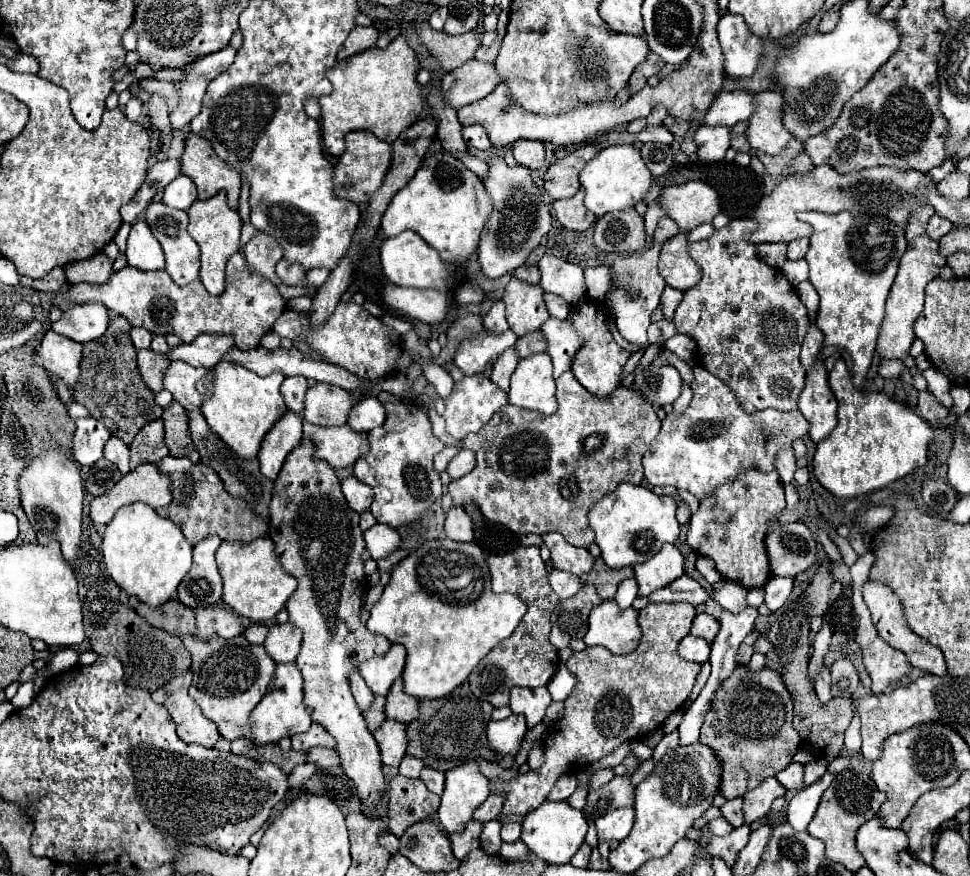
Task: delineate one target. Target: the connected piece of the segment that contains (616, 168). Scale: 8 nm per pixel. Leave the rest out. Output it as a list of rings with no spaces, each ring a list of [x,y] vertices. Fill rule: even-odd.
[[[612,145],[602,149],[594,159],[584,165],[584,169],[580,171],[580,185],[586,191],[584,205],[596,217],[602,217],[610,211],[634,207],[638,201],[642,201],[652,185],[652,175],[634,145]]]

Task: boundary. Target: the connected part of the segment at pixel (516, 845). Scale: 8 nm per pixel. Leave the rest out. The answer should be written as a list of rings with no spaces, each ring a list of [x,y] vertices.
[[[514,841],[514,843],[504,843],[500,849],[500,855],[504,859],[524,859],[526,855],[530,855],[530,849],[526,847],[526,843],[522,841]]]

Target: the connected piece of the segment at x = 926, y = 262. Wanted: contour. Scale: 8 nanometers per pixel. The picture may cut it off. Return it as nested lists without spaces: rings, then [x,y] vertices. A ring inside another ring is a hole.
[[[918,235],[908,241],[908,249],[900,259],[898,275],[896,275],[896,281],[894,281],[890,293],[888,293],[888,301],[886,301],[886,315],[884,315],[880,335],[878,335],[878,345],[876,345],[876,351],[880,353],[880,357],[900,359],[902,355],[908,353],[908,349],[914,341],[912,325],[924,307],[924,289],[930,283],[930,279],[934,279],[936,273],[944,265],[946,265],[946,257],[940,255],[938,241],[930,239],[928,235]]]

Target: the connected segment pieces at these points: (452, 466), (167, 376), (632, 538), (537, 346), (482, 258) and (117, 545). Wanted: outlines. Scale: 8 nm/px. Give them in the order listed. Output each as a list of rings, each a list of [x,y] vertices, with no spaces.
[[[462,449],[450,463],[448,463],[448,469],[446,473],[450,475],[450,479],[460,479],[464,475],[468,475],[476,465],[476,457],[472,451],[468,449]]]
[[[172,361],[164,371],[164,389],[174,395],[184,409],[198,409],[202,395],[196,391],[196,383],[208,375],[208,369],[190,367],[186,361]]]
[[[620,483],[612,493],[590,507],[586,517],[590,521],[590,529],[596,533],[594,543],[600,547],[602,559],[612,569],[644,563],[656,555],[664,543],[674,543],[680,533],[680,525],[676,521],[676,501],[668,495],[658,497],[642,485]]]
[[[534,331],[530,335],[524,335],[516,341],[516,351],[520,359],[530,357],[534,353],[544,353],[546,351],[546,339],[542,339],[542,331]]]
[[[494,157],[488,167],[490,173],[484,179],[484,185],[494,201],[494,211],[486,223],[486,231],[482,233],[478,263],[488,279],[500,279],[526,263],[530,251],[534,251],[550,231],[552,217],[544,203],[542,189],[528,167],[508,167],[500,157]]]
[[[144,503],[126,505],[114,515],[104,533],[102,555],[114,583],[150,607],[160,607],[172,599],[192,567],[192,545],[182,531]]]

